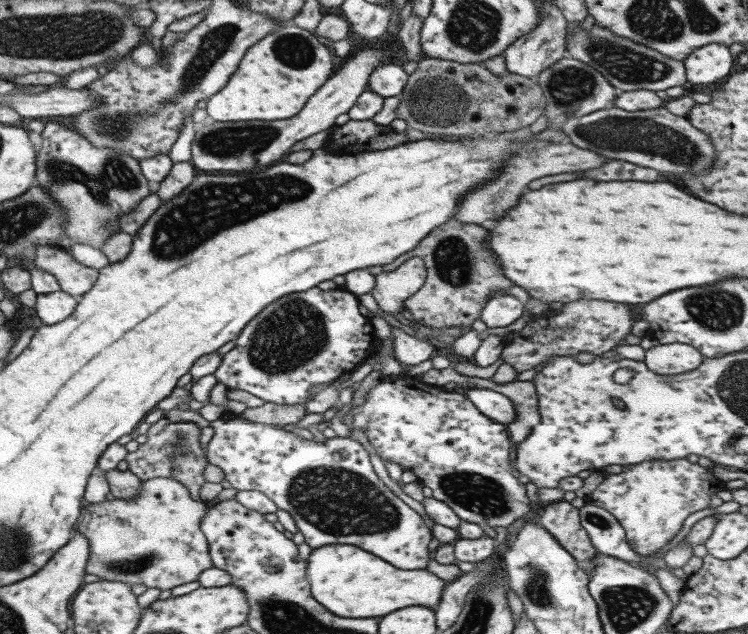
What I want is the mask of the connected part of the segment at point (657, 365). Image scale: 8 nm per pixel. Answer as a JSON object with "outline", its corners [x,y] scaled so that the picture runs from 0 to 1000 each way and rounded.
{"outline":[[[882,543],[862,557],[861,573],[870,587],[898,593],[936,579],[941,563],[922,543]]]}

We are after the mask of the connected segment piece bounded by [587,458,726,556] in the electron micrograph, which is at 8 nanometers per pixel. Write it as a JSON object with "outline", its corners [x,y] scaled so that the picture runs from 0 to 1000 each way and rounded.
{"outline":[[[920,724],[864,726],[834,735],[826,748],[813,746],[785,789],[820,811],[833,830],[842,864],[856,877],[866,877],[888,864],[922,811],[949,801],[952,781],[969,771],[969,762],[959,757],[952,741]]]}

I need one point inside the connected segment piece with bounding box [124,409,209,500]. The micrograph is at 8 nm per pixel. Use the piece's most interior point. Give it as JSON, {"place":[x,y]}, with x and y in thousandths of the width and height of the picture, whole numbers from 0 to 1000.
{"place":[230,710]}

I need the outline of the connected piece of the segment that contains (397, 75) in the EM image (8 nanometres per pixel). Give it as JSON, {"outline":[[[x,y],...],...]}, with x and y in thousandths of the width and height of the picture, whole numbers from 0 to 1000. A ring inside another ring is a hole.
{"outline":[[[517,96],[495,115],[492,137],[495,144],[508,148],[515,156],[533,151],[543,136],[545,121],[537,103]]]}

